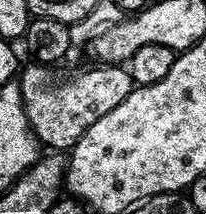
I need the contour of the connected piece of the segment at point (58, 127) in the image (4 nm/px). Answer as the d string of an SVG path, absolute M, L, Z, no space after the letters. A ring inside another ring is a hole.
M35 61L29 64L18 75L24 112L32 134L45 148L56 153L67 152L79 141L82 133L94 125L94 121L106 117L110 109L118 109L134 89L128 68L124 65L95 65L85 71L76 71L65 79L51 79L44 75L45 68L41 64Z

